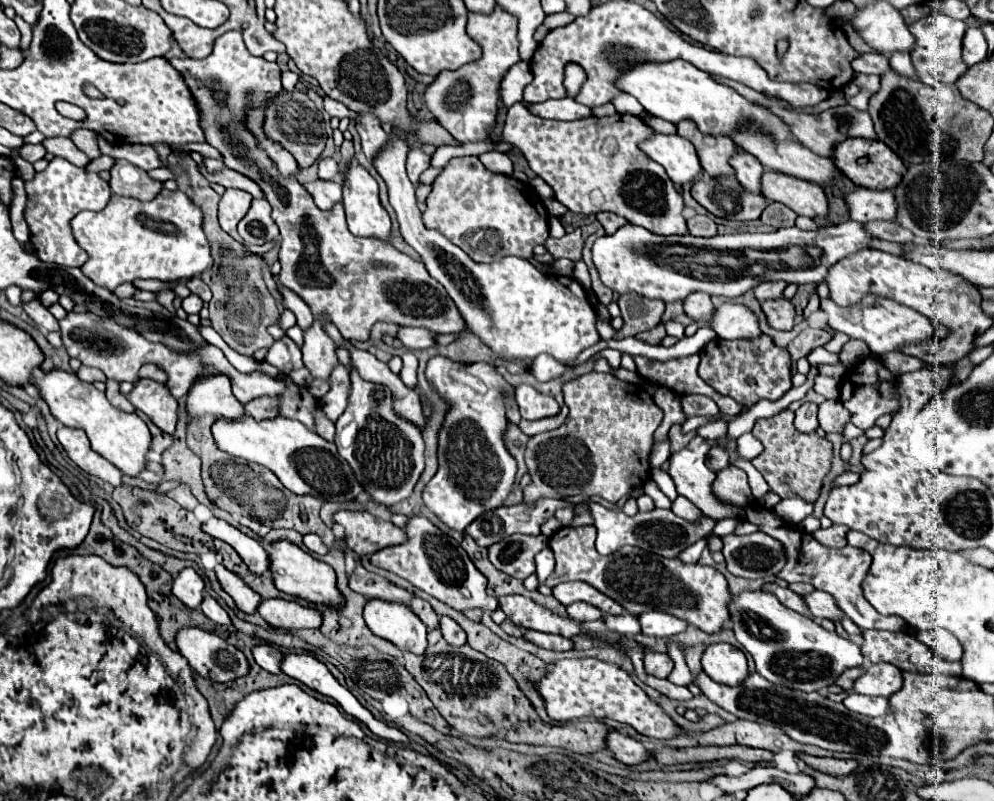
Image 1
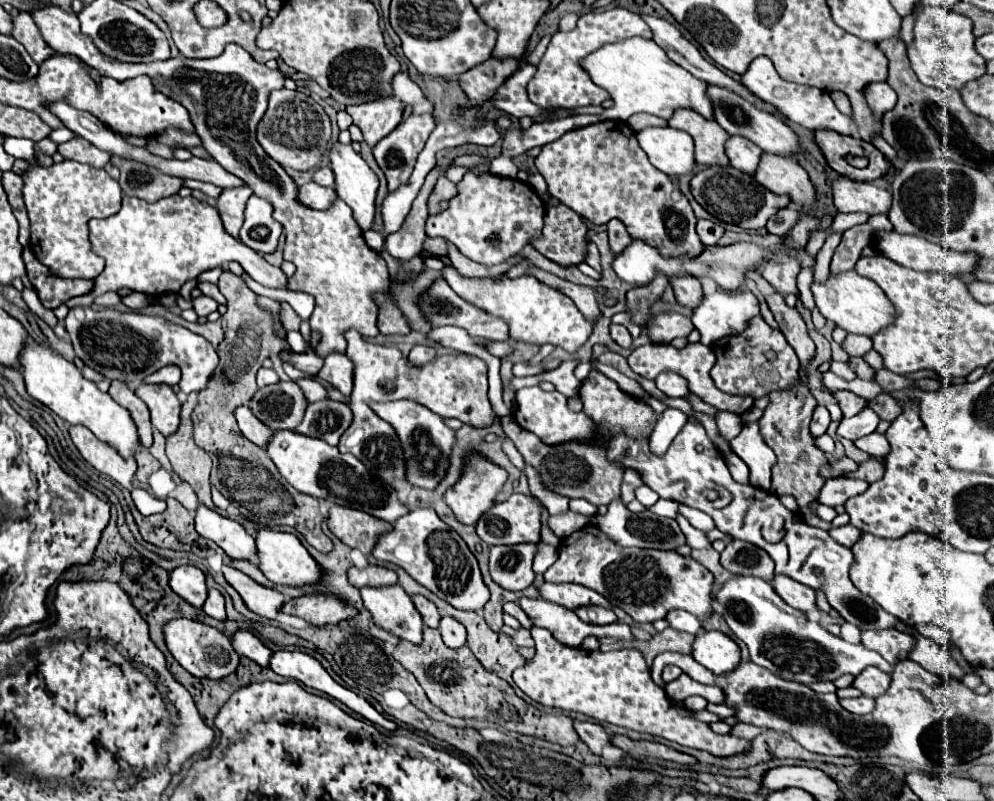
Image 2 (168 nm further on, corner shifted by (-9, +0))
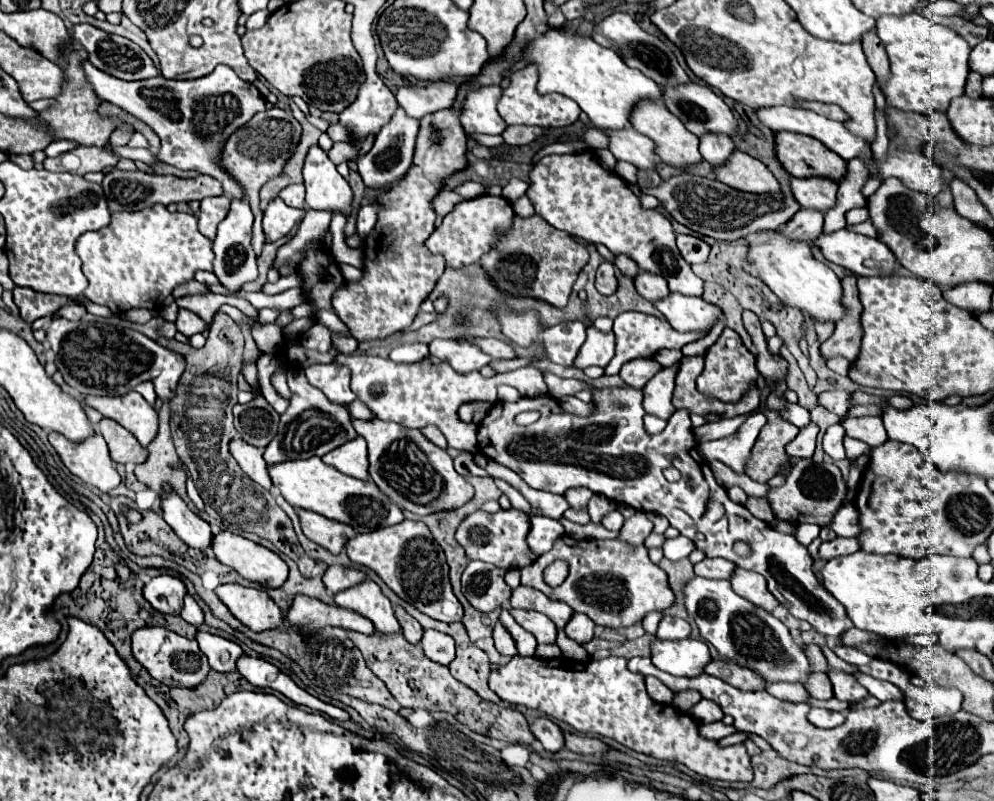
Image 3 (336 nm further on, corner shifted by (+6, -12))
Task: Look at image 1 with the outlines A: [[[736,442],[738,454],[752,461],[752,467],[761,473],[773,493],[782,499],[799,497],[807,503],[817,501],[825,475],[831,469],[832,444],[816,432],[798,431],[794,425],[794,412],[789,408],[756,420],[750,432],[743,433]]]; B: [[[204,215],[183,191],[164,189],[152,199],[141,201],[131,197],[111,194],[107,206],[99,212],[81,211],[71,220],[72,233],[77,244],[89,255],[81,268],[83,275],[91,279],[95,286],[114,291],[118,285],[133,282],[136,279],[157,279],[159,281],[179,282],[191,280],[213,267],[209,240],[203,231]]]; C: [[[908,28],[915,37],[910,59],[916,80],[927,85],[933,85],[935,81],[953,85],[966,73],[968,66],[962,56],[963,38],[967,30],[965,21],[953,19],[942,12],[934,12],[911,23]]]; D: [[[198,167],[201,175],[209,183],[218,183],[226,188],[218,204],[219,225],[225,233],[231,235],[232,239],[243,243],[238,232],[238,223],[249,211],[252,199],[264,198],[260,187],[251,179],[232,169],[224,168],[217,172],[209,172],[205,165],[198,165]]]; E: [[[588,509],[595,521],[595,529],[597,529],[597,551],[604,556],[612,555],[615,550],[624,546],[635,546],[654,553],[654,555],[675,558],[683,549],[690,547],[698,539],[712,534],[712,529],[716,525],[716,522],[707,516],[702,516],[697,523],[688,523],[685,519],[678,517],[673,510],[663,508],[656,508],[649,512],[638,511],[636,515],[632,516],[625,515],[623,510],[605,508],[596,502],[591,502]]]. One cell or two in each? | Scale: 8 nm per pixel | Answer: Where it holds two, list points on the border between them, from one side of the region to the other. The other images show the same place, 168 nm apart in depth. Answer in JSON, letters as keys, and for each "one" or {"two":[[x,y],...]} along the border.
{"A":{"two":[[749,432],[763,447],[760,453],[751,460]]},"B":"one","C":"one","D":{"two":[[226,189],[230,187],[239,188],[254,197]]},"E":"one"}

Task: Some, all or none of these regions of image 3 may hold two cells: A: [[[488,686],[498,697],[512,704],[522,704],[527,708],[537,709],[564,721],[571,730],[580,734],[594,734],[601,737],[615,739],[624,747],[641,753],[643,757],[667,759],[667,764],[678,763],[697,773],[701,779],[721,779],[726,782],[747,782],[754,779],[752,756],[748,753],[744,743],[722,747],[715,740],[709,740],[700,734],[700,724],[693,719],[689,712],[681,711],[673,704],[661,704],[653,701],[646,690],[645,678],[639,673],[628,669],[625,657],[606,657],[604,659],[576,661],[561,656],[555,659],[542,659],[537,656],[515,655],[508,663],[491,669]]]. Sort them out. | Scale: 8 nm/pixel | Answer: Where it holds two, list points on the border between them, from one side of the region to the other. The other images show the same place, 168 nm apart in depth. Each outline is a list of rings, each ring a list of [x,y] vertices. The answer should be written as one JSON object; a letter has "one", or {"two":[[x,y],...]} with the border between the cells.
{"A":"one"}

